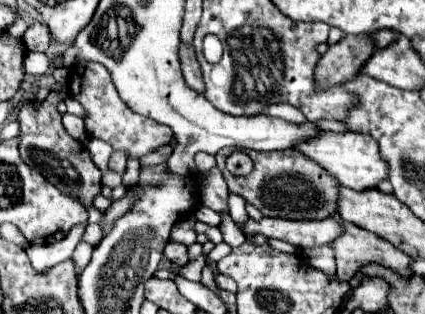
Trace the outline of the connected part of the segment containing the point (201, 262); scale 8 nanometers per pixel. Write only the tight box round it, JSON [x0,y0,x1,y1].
[181,255,207,281]

